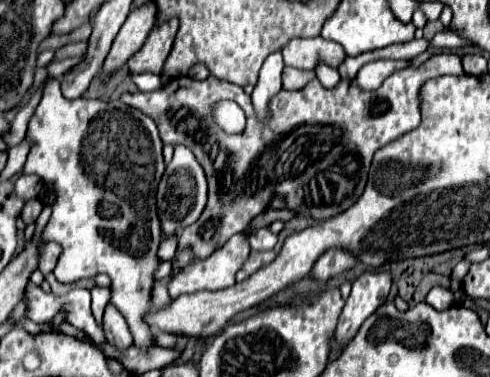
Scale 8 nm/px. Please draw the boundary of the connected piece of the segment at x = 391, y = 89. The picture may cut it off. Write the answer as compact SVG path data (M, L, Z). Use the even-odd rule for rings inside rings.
M438 54L416 68L396 70L382 82L382 86L376 92L364 92L356 80L340 80L334 88L326 90L318 82L318 78L314 78L302 90L296 90L296 92L280 90L270 100L270 118L264 124L254 116L254 106L250 96L240 86L232 86L230 82L224 82L216 76L210 76L204 82L182 76L182 78L170 80L170 84L164 90L160 88L146 94L144 92L122 94L122 102L126 102L130 108L140 110L142 114L150 116L156 122L160 140L164 144L190 146L190 150L198 158L208 178L208 204L202 216L198 218L198 222L188 226L188 230L180 232L178 250L176 250L176 256L172 258L170 276L176 276L192 260L208 258L214 250L222 248L230 240L230 236L244 234L250 228L252 218L262 214L274 196L282 194L288 200L290 210L294 210L298 216L308 216L316 220L328 220L344 212L346 208L350 208L364 192L368 168L370 168L374 152L380 150L390 140L396 140L402 134L414 130L420 124L418 90L428 78L442 76L442 74L462 74L460 58L454 54ZM220 100L234 100L244 110L246 128L242 134L228 136L212 120L212 108Z

